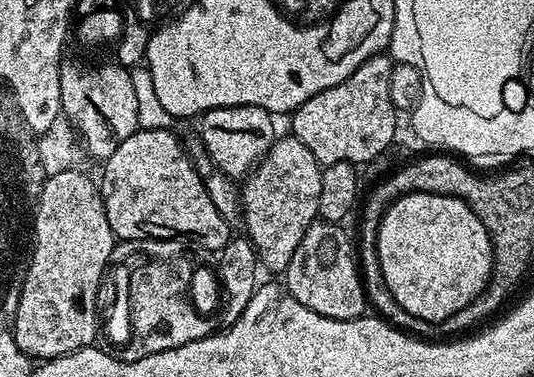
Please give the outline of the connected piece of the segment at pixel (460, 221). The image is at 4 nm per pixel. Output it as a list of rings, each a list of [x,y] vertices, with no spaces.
[[[409,192],[406,196],[391,199],[385,208],[386,213],[374,236],[374,248],[378,252],[378,265],[386,289],[404,310],[408,310],[408,314],[436,324],[472,302],[486,289],[493,266],[493,248],[480,218],[465,202],[456,197]]]

